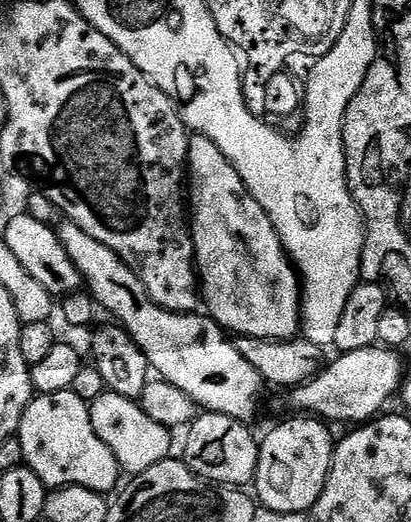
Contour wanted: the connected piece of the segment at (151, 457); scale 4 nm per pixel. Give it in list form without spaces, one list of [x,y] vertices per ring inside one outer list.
[[[105,391],[96,401],[90,402],[91,430],[113,451],[120,470],[124,474],[134,475],[149,471],[157,463],[168,460],[171,453],[172,430],[161,427],[154,419],[149,419],[140,407],[138,400]]]

